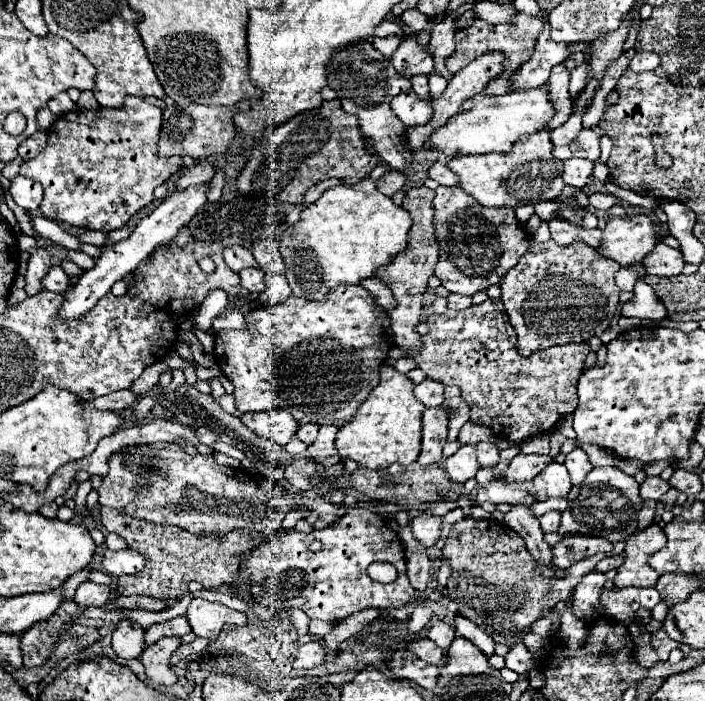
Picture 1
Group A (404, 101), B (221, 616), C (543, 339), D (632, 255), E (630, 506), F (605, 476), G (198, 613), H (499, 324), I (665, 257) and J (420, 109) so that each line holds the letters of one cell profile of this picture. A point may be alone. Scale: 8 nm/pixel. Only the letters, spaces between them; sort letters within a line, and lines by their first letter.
A J
B G
C
D
E F
H
I

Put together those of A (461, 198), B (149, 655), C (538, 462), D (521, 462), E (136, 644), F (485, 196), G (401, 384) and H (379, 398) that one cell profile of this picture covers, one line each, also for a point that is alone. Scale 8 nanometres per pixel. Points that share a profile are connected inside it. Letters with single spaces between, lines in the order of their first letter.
A
B
C D
E
F
G H

